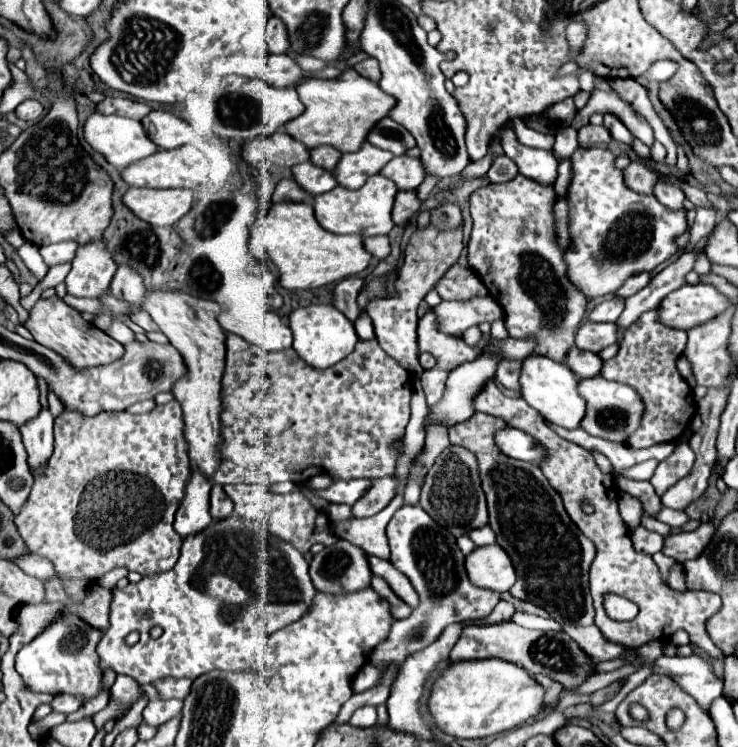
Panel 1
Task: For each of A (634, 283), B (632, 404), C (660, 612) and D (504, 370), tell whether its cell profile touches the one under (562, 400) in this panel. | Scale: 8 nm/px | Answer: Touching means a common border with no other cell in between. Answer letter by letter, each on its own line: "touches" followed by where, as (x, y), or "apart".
A: apart
B: touches (583, 399)
C: touches (534, 408)
D: touches (520, 375)

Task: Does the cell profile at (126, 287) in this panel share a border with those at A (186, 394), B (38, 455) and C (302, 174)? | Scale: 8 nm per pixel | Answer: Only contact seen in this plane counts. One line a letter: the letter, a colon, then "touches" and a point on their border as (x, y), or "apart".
A: touches (142, 298)
B: apart
C: apart

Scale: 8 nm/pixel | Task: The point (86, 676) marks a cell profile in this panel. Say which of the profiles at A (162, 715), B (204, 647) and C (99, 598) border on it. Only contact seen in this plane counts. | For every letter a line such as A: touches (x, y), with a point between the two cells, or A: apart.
A: apart
B: touches (97, 654)
C: touches (83, 621)

